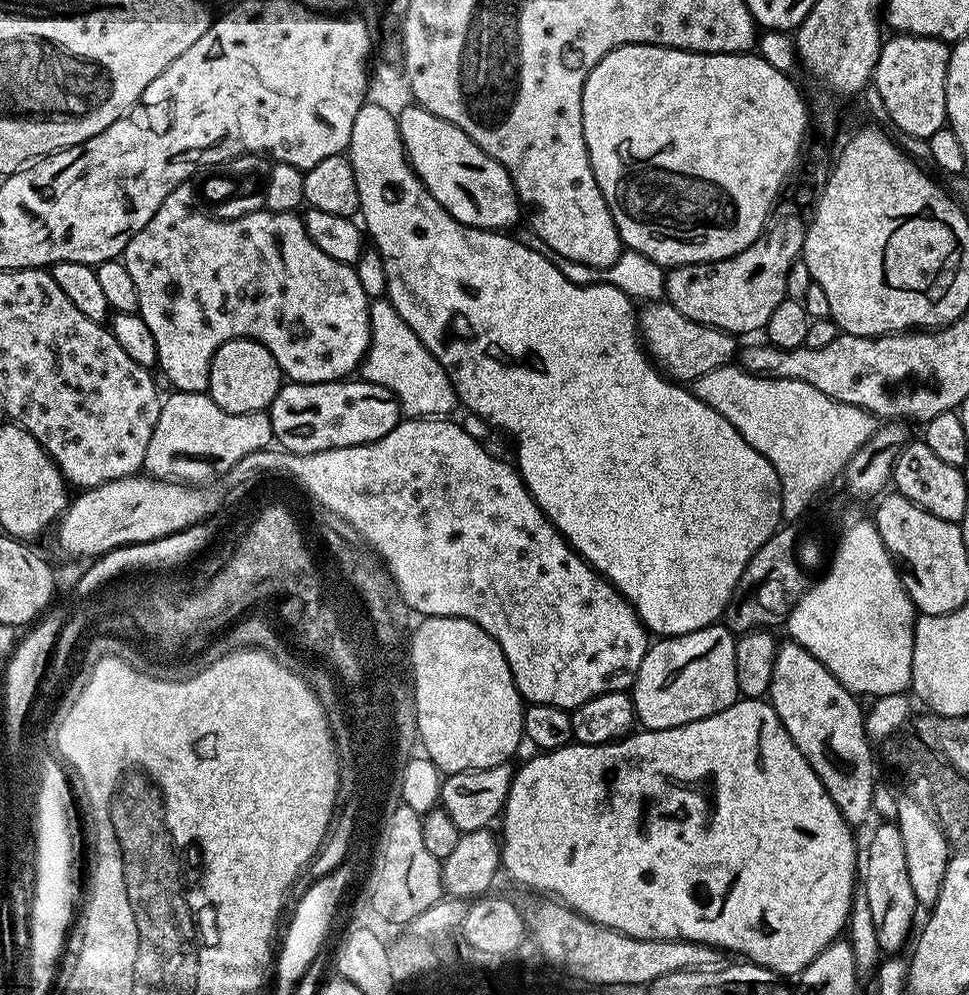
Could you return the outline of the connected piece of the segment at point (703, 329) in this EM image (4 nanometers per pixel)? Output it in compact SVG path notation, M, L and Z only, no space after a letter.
M663 299L645 303L638 312L638 331L642 343L657 368L677 382L691 382L737 359L737 337L709 324L699 324Z

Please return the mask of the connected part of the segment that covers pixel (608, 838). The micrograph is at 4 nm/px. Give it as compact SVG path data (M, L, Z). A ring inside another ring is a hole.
M745 699L743 702L734 703L726 710L720 712L719 719L719 722L715 719L699 720L698 722L690 722L686 726L678 726L670 730L658 730L657 732L640 730L640 733L637 731L635 734L629 734L614 744L578 744L573 742L553 752L532 754L536 756L530 757L525 762L524 768L517 767L515 769L512 777L512 785L510 786L510 794L504 803L502 813L504 836L502 832L502 839L500 840L500 863L503 871L505 873L508 871L508 876L514 883L521 884L524 888L533 888L534 891L540 892L536 894L547 894L549 897L555 898L559 903L585 916L587 920L593 920L594 923L601 924L607 928L613 928L616 932L633 936L639 940L689 940L690 942L698 942L699 944L709 944L710 946L719 948L721 953L724 954L737 952L740 955L737 957L762 966L763 968L769 968L770 971L775 972L781 978L789 978L788 976L796 978L799 977L806 966L810 966L810 962L814 962L814 958L818 958L818 954L822 954L822 950L826 950L836 940L841 939L842 933L845 931L848 923L848 916L852 913L852 896L857 890L857 881L855 882L855 880L858 880L856 840L852 837L853 829L842 818L838 806L834 806L830 794L826 794L826 790L822 786L818 774L812 769L810 762L806 762L802 750L798 750L798 746L790 738L786 726L782 726L778 714L772 709L771 703L767 699ZM728 720L761 720L761 724L731 724Z

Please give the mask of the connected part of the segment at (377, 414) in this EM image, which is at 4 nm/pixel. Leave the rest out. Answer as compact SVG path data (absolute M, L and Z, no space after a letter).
M345 378L321 384L297 384L288 382L281 387L270 409L272 417L272 435L275 443L285 452L295 452L297 456L314 454L331 448L345 448L369 444L394 430L402 419L400 404L396 395L386 386L372 384L359 378Z

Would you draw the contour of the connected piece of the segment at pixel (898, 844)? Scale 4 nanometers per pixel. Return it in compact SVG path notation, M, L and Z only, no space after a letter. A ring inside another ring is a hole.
M880 824L873 830L868 840L868 865L865 868L863 865L862 880L862 887L870 898L870 914L874 918L874 930L878 930L881 953L899 953L896 951L907 942L908 935L909 940L913 935L912 919L918 911L914 889L910 886L910 873L906 870L906 845L902 842L899 824Z

